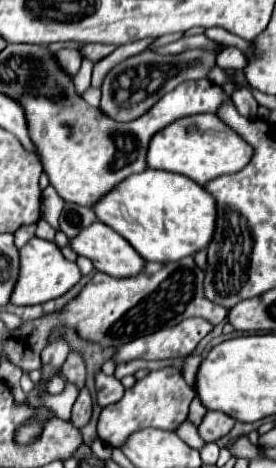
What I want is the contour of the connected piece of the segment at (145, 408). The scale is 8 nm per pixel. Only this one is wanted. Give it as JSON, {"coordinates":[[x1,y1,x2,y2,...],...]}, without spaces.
{"coordinates":[[163,367,159,371,149,371,143,379,135,381,131,389,125,389,125,395,119,403,107,405,101,411,97,435,111,447,119,447,131,433,145,429,145,427,175,431,183,421,187,421,189,405,193,397,195,397,193,389,185,383,177,367]]}

